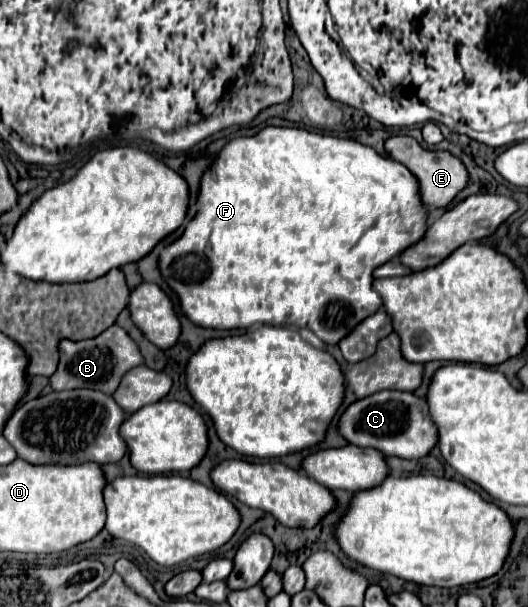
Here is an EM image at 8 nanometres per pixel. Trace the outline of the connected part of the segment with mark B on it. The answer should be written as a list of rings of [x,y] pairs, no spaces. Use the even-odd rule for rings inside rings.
[[[119,325],[109,327],[99,337],[85,341],[61,341],[61,361],[57,371],[51,377],[51,385],[55,391],[71,391],[71,389],[95,389],[113,395],[131,367],[143,365],[143,355],[127,335],[127,331]]]

